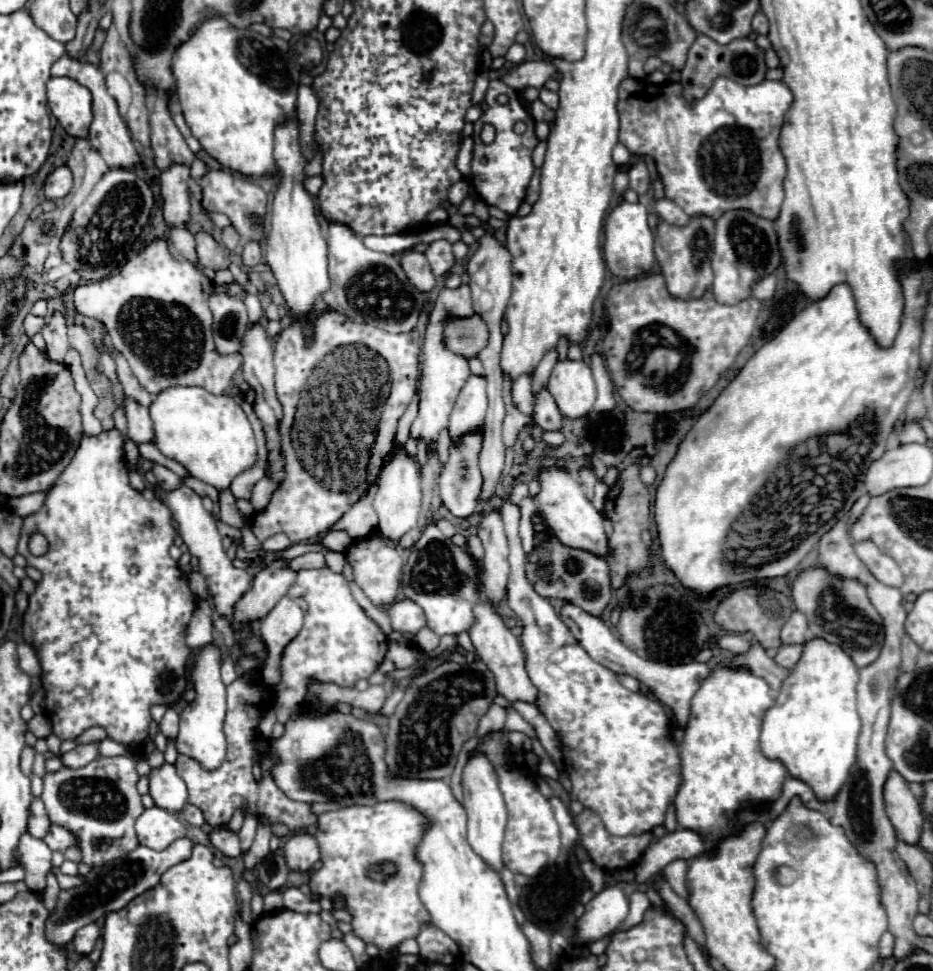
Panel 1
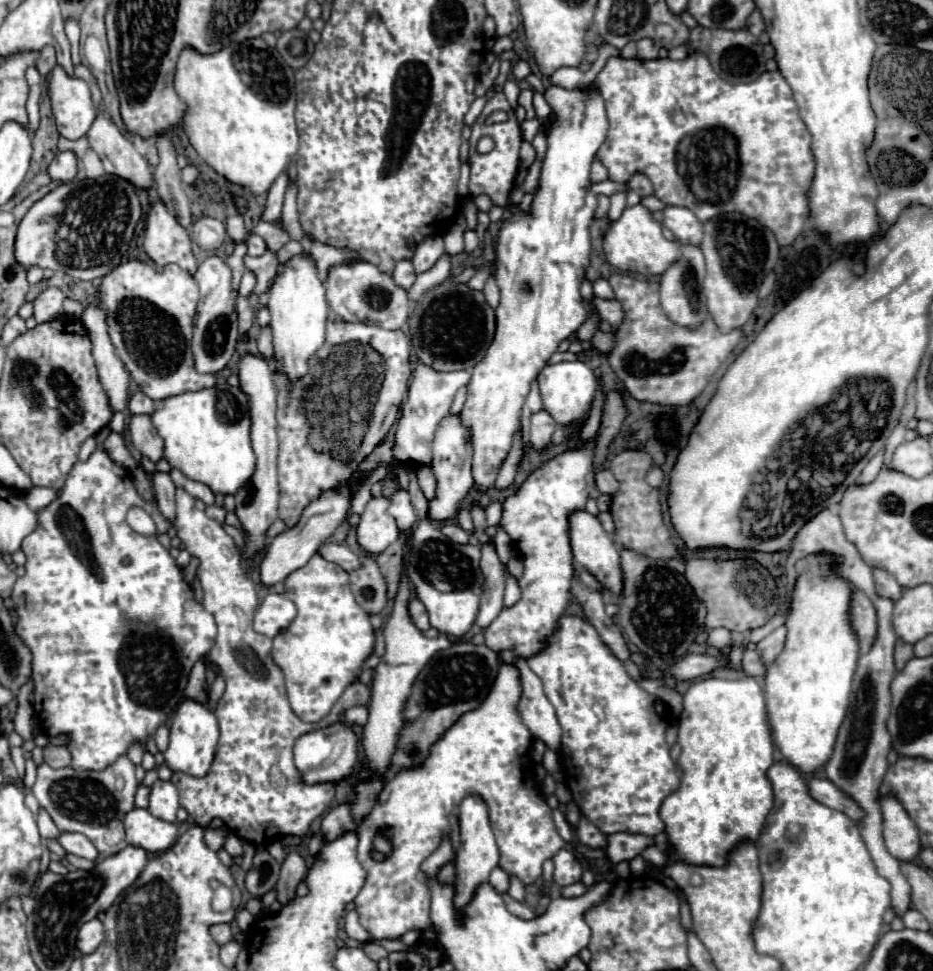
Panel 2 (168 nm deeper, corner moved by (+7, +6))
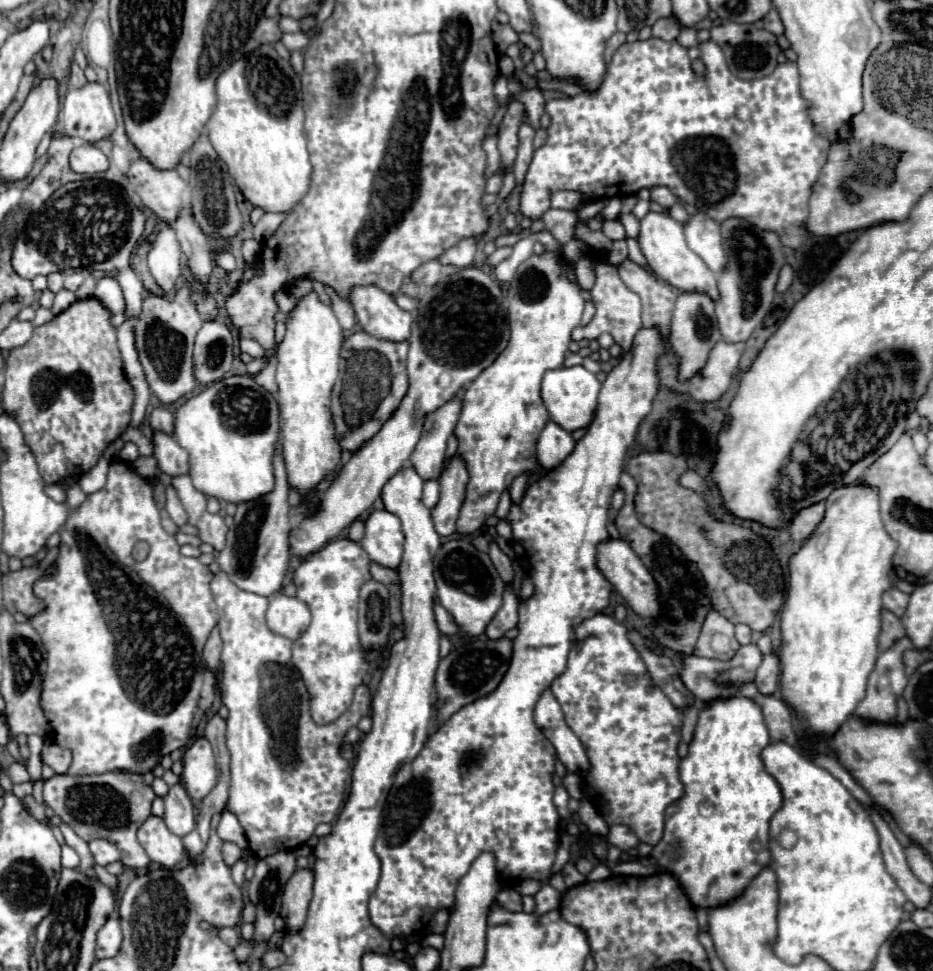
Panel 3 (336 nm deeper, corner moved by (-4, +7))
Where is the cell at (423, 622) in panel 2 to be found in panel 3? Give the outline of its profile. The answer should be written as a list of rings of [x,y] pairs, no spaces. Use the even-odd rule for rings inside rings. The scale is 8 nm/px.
[[[436,602],[434,604],[434,614],[436,614],[436,624],[438,624],[438,630],[442,632],[442,634],[446,634],[446,636],[450,636],[450,634],[456,634],[458,632],[458,626],[454,624],[454,620],[452,620],[452,616]]]

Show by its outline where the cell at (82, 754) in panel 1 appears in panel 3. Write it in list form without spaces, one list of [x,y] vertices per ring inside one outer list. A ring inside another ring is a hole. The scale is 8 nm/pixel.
[[[48,742],[42,748],[42,762],[56,774],[66,774],[72,764],[72,752],[68,752],[68,748],[60,748],[56,742]]]

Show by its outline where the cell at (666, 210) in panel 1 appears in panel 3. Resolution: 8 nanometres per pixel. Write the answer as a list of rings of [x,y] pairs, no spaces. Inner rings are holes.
[[[698,210],[684,224],[688,246],[708,264],[714,274],[720,274],[726,266],[726,254],[722,250],[720,224],[714,222],[706,212]]]

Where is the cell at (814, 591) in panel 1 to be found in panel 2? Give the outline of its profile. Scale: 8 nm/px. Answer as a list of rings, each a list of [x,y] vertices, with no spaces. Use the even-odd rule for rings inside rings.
[[[855,589],[855,593],[853,593],[851,623],[859,637],[861,653],[867,653],[875,641],[875,635],[877,635],[877,613],[875,613],[871,599],[865,593],[861,593],[859,589]]]

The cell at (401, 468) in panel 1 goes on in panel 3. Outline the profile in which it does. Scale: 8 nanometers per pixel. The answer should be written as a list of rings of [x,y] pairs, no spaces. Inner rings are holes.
[[[374,510],[366,520],[366,534],[360,546],[368,552],[372,562],[386,568],[398,568],[404,550],[400,518],[388,510]]]

